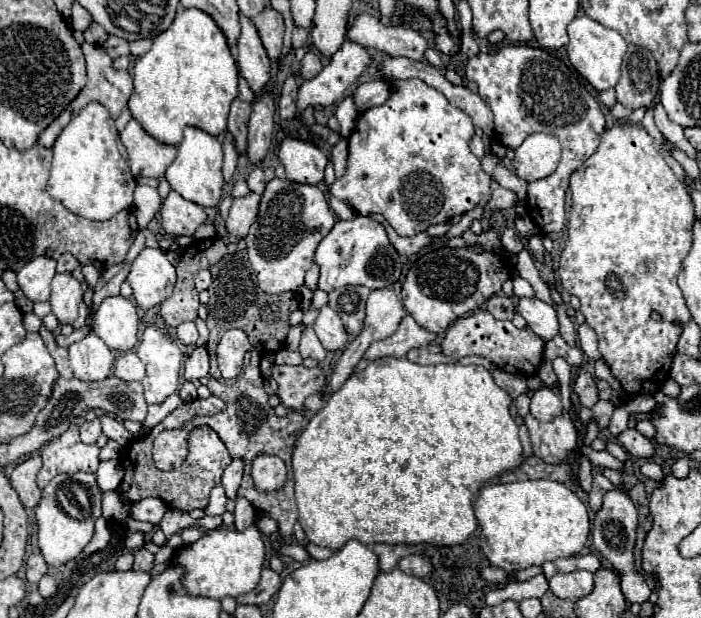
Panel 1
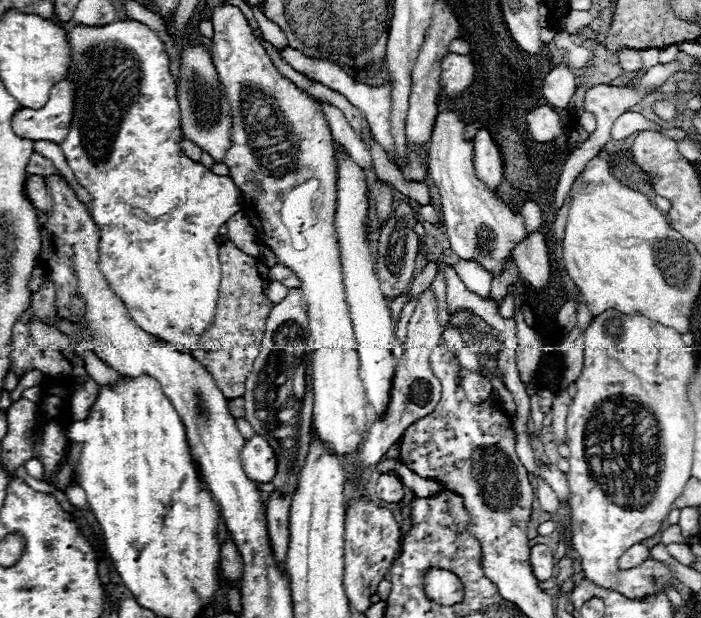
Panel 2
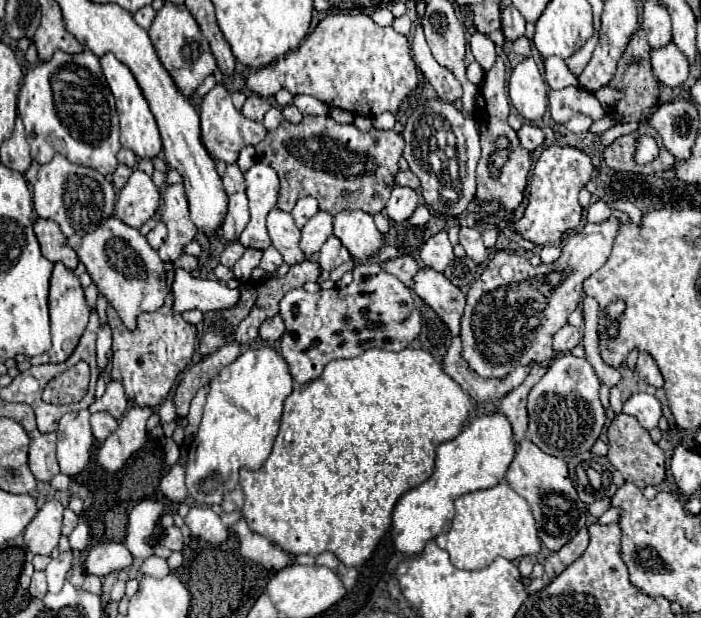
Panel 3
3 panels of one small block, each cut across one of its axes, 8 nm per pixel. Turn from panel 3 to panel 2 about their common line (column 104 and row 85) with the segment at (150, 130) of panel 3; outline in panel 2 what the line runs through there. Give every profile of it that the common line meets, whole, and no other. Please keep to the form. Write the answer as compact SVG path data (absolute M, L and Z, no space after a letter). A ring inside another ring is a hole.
M60 80L52 90L44 108L22 108L12 118L12 128L18 136L30 140L50 140L62 144L70 128L76 100L76 80Z

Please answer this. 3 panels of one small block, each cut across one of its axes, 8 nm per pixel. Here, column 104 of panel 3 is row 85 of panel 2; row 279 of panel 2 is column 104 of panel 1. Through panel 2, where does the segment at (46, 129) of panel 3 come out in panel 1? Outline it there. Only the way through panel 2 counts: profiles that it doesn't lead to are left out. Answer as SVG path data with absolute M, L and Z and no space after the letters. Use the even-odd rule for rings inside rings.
M100 102L86 104L78 116L60 132L54 142L54 158L46 192L62 202L70 212L88 220L110 220L120 210L132 206L134 176L128 162L118 152L118 130L106 106Z

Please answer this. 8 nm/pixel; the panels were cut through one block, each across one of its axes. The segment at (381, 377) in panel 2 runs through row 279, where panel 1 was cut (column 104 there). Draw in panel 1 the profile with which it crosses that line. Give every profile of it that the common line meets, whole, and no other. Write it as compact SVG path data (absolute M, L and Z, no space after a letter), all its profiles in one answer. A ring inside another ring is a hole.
M90 332L70 348L70 368L78 380L102 380L112 372L114 352Z

